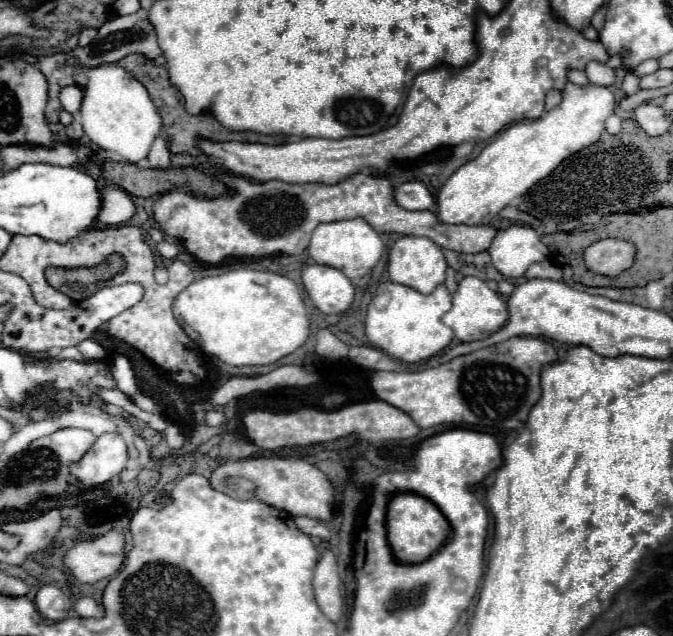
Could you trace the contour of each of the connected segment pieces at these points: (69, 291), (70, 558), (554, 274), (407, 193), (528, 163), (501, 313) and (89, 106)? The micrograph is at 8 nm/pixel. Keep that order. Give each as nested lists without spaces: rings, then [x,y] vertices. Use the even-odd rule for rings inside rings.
[[[115,253],[99,267],[77,267],[77,269],[47,267],[45,277],[53,289],[65,293],[73,301],[81,301],[95,293],[97,281],[111,279],[115,273],[121,273],[123,267],[125,267],[123,257]]]
[[[111,529],[105,535],[95,535],[95,537],[79,537],[71,549],[63,555],[63,565],[69,569],[69,573],[81,581],[81,583],[97,583],[105,577],[111,577],[119,571],[125,555],[125,535],[119,529]]]
[[[545,260],[533,264],[524,274],[524,278],[526,279],[532,279],[535,277],[559,281],[563,279],[563,269],[550,261]]]
[[[409,181],[409,183],[401,183],[395,189],[395,201],[409,211],[419,211],[419,209],[431,209],[431,205],[435,205],[435,199],[431,195],[431,191],[419,183],[419,181]]]
[[[567,81],[563,87],[563,99],[557,107],[553,107],[551,111],[547,111],[543,117],[539,117],[535,121],[521,121],[521,123],[509,125],[505,131],[501,131],[497,135],[497,139],[493,143],[489,143],[481,151],[479,157],[467,161],[449,177],[449,181],[437,193],[439,221],[465,223],[465,225],[479,225],[479,223],[489,225],[503,207],[507,207],[517,195],[527,193],[537,181],[547,177],[559,163],[563,163],[563,159],[571,157],[573,153],[581,151],[583,147],[589,147],[591,143],[597,143],[601,133],[605,131],[605,119],[609,115],[613,115],[613,109],[615,109],[615,95],[609,87],[593,85],[593,83],[587,83],[587,87],[579,87],[571,81]]]
[[[463,277],[457,291],[453,293],[453,307],[441,319],[447,327],[453,329],[459,341],[477,341],[499,331],[507,321],[507,303],[505,299],[487,287],[485,281],[477,277]]]
[[[101,65],[89,69],[89,83],[81,105],[81,125],[85,135],[101,149],[121,155],[129,163],[147,157],[155,137],[161,133],[163,119],[157,113],[147,89],[119,65]]]

